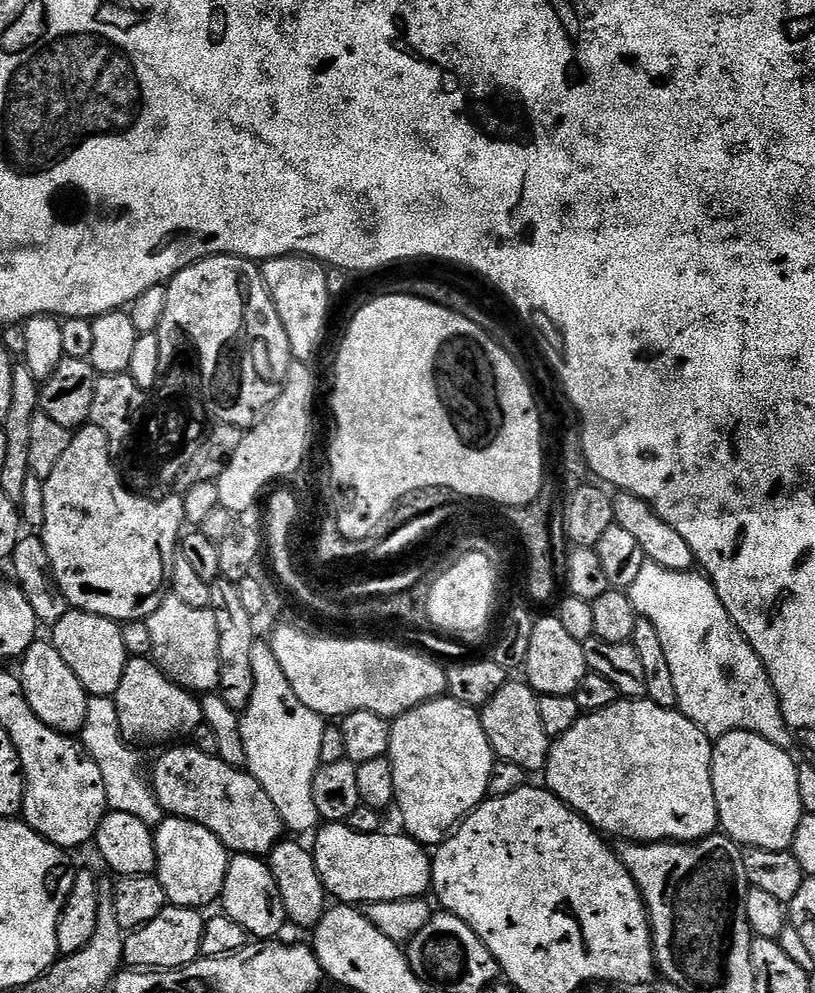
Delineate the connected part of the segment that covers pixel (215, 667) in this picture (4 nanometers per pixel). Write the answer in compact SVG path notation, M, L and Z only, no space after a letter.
M171 594L147 618L153 650L151 659L180 688L186 688L193 694L212 694L220 687L220 655L218 654L218 622L211 608L189 606L182 598Z

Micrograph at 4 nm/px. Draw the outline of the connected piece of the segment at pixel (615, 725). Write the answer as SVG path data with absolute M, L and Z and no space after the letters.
M621 698L616 701L616 703L606 706L606 710L598 710L597 712L590 712L581 715L578 722L574 722L574 726L570 726L570 730L566 730L566 734L555 737L551 741L548 750L548 766L544 769L542 776L543 779L546 778L546 787L548 791L553 792L553 794L559 798L564 804L568 804L572 809L574 809L578 815L583 816L593 828L599 830L601 833L607 834L609 837L621 836L619 839L624 842L639 842L642 844L654 844L657 840L671 840L673 842L687 842L690 840L701 840L707 836L713 835L720 828L720 815L718 814L718 802L714 798L714 782L712 781L712 750L714 744L713 741L703 732L703 730L698 727L694 722L690 722L690 718L686 718L677 710L676 708L663 708L658 706L650 699L647 698Z

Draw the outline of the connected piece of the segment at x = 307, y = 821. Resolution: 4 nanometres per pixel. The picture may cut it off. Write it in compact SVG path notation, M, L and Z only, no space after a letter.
M257 642L250 659L254 665L254 694L240 716L247 771L260 783L262 790L270 794L270 802L274 802L279 810L289 833L311 833L321 823L318 806L314 806L312 787L314 774L321 766L325 717L310 710L310 706L294 694L294 686L290 686L286 674L282 674L282 666L278 664L271 643Z

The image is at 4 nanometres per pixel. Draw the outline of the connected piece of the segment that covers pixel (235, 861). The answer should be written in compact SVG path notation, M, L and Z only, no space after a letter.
M233 855L228 861L228 869L226 870L226 882L224 883L224 894L222 897L223 915L234 918L234 922L238 922L238 926L242 926L242 930L246 930L249 937L256 940L271 940L279 937L280 931L286 928L286 917L284 907L282 906L282 894L278 894L278 886L274 882L272 872L268 868L267 863L259 856L241 856Z

